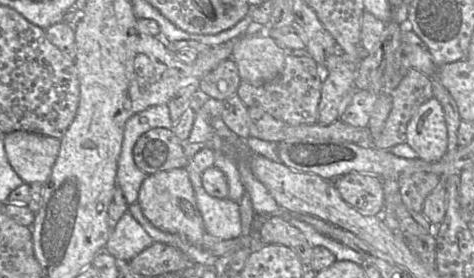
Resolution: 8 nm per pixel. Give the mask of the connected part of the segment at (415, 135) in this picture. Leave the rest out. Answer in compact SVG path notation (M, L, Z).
M435 97L424 102L406 128L406 143L426 162L435 162L447 152L447 127L441 104Z

